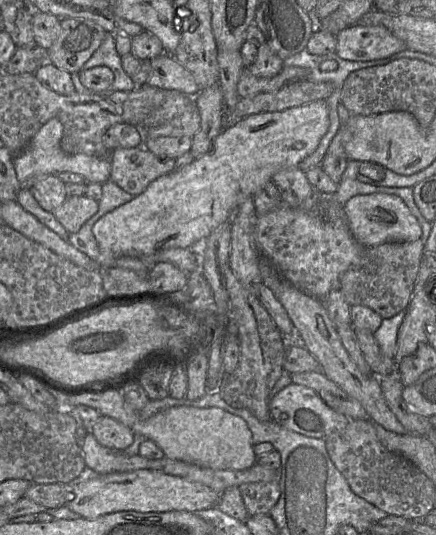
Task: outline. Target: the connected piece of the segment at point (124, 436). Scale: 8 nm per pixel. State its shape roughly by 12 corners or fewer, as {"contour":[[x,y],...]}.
{"contour":[[100,416],[90,432],[104,447],[124,451],[134,441],[123,423]]}

